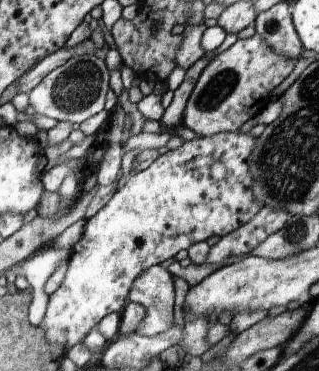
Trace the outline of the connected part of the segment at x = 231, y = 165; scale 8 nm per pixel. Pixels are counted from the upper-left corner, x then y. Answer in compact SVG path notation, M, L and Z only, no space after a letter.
M220 132L194 138L178 149L159 155L147 169L132 173L124 187L117 189L112 199L87 220L82 237L72 247L62 285L49 295L47 312L41 324L47 341L63 345L67 351L82 343L103 317L123 311L130 288L142 272L174 258L179 251L187 251L194 243L206 241L212 235L225 236L252 220L264 207L255 198L255 181L251 173L250 157L257 144L257 138L250 132Z

